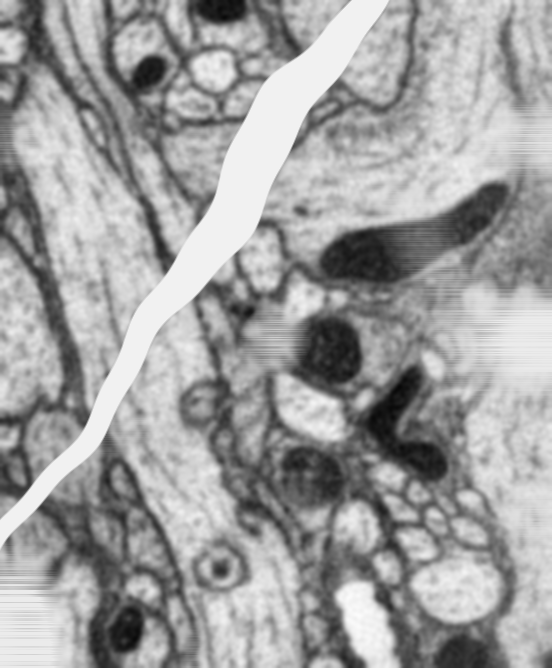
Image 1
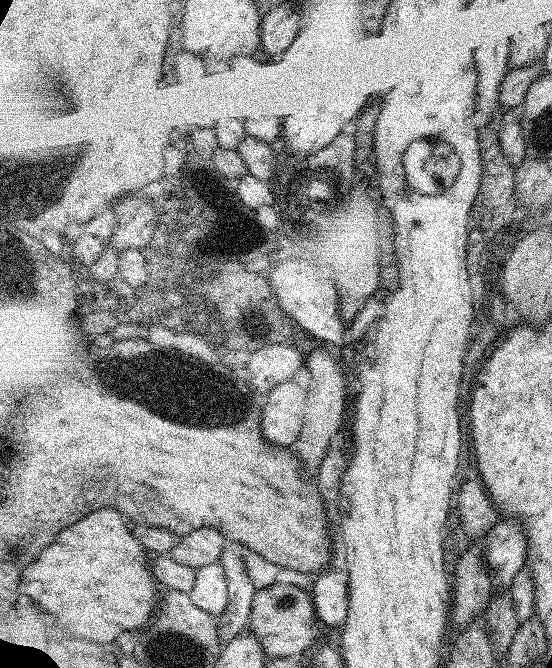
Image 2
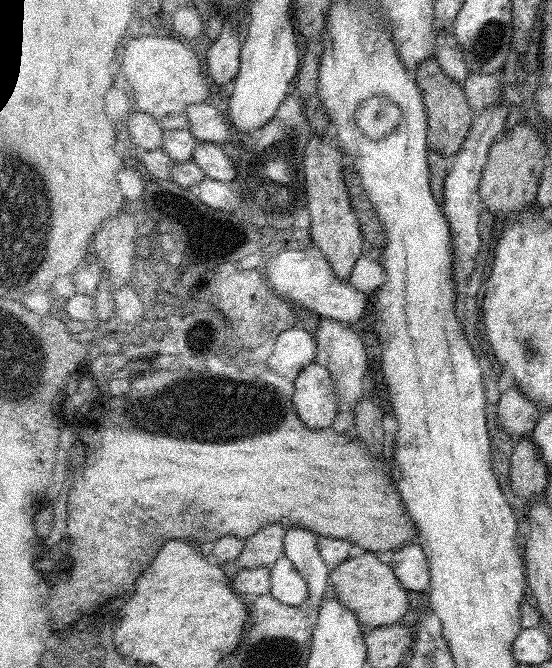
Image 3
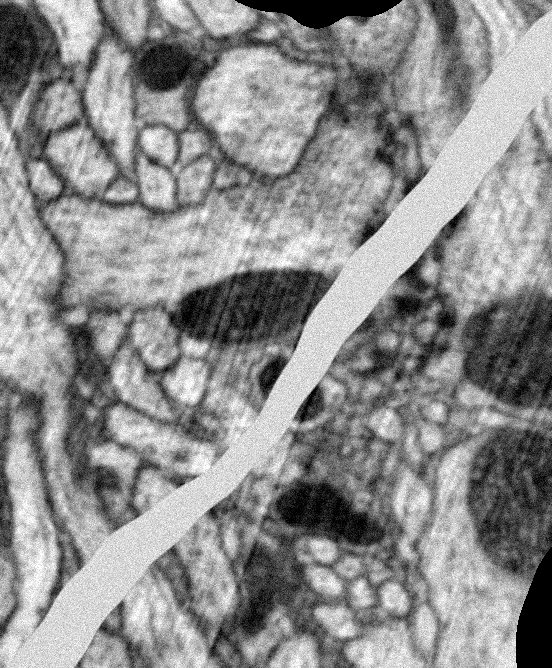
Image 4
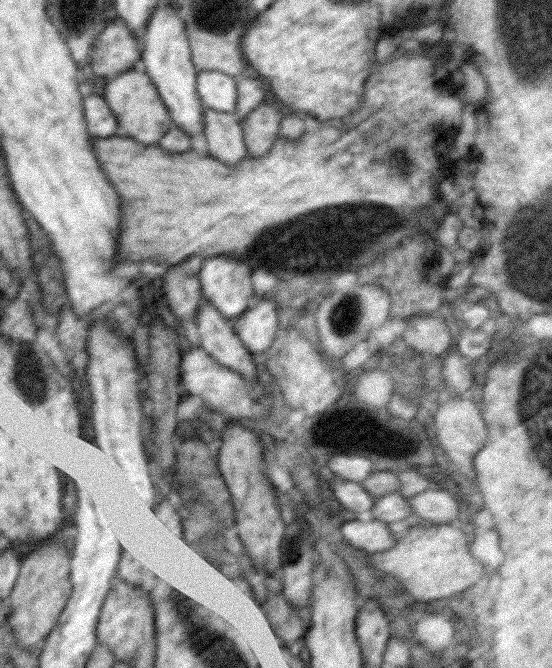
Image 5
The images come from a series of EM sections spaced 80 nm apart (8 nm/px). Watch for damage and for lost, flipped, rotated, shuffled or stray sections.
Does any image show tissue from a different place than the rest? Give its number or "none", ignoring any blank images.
none

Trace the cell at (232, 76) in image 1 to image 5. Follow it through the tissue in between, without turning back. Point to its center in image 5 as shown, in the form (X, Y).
(217, 91)

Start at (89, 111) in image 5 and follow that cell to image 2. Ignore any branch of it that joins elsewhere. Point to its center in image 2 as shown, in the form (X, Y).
(331, 594)

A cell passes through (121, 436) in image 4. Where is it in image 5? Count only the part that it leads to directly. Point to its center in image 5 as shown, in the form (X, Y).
(222, 392)

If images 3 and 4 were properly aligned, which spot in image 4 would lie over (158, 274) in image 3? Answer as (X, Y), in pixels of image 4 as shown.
(363, 458)

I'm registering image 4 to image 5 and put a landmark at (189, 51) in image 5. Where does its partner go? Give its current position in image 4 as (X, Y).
(132, 106)

